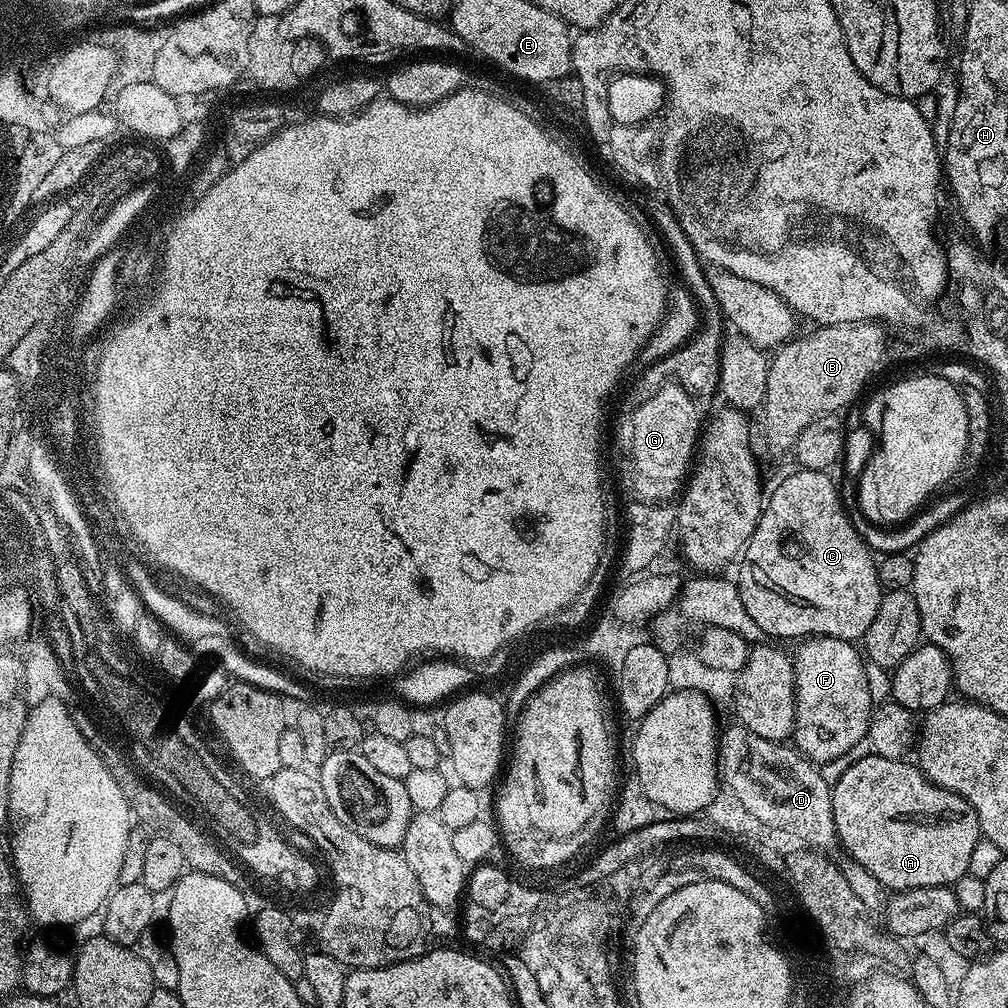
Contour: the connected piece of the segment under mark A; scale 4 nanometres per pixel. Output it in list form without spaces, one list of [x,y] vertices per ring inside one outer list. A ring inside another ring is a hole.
[[[870,755],[855,761],[842,778],[831,785],[831,792],[839,847],[865,867],[884,888],[938,888],[965,879],[970,854],[982,838],[978,818],[962,797],[927,780],[915,763]]]

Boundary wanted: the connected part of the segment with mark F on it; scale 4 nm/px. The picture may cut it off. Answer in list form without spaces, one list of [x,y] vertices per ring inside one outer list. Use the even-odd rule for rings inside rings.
[[[813,636],[794,652],[796,665],[795,747],[817,765],[840,758],[868,735],[874,705],[866,682],[866,660],[853,641]]]

